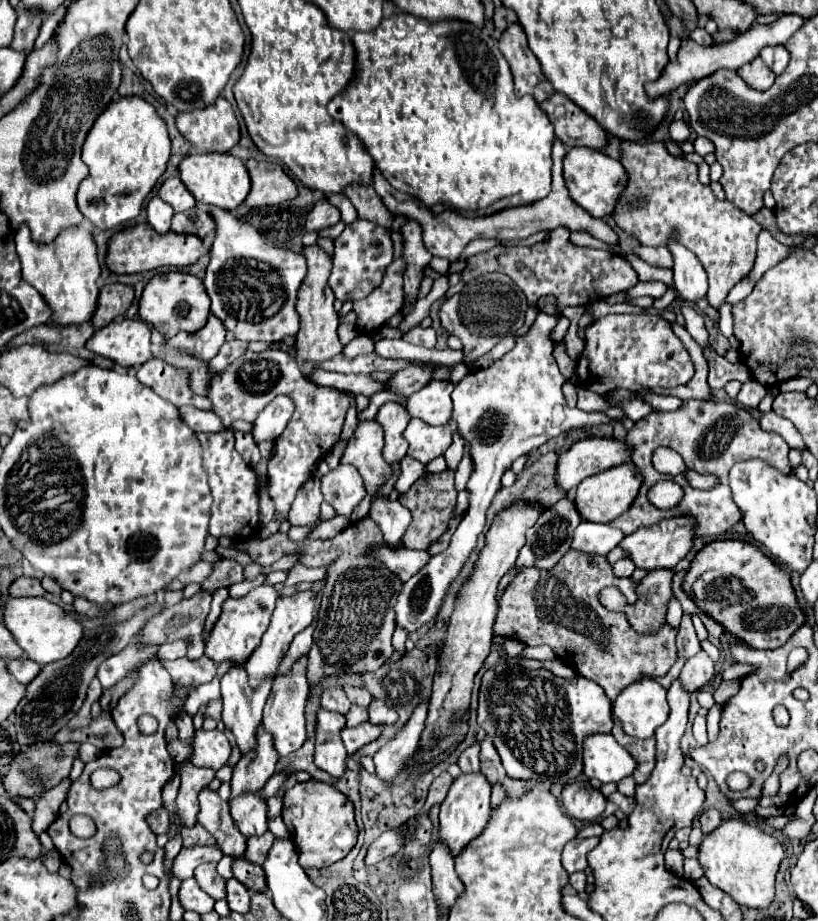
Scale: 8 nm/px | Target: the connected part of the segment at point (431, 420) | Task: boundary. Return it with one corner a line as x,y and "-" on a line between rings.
429,381
423,389
407,399
407,411
411,417
419,417
429,425
445,425
451,419
453,403
451,391
455,383
451,381

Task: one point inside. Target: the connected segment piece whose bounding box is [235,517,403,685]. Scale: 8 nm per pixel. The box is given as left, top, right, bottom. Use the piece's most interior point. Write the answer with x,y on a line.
357,617

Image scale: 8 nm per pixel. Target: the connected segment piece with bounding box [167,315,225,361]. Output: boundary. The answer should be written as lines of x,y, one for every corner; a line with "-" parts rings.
209,315
209,321
203,329
199,329
197,333
179,333
167,343
181,353
209,361
219,353
221,345
225,343
225,327
215,315

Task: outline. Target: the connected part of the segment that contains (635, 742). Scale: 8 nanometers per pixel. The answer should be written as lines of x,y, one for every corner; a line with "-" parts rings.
615,719
615,725
613,725
613,733
615,741
619,745
623,745
635,759
637,759
637,775
633,775
635,783
641,785
645,783
645,779
649,779
653,767
655,767
655,739
635,739
635,737
629,737
625,735
621,723
617,723

